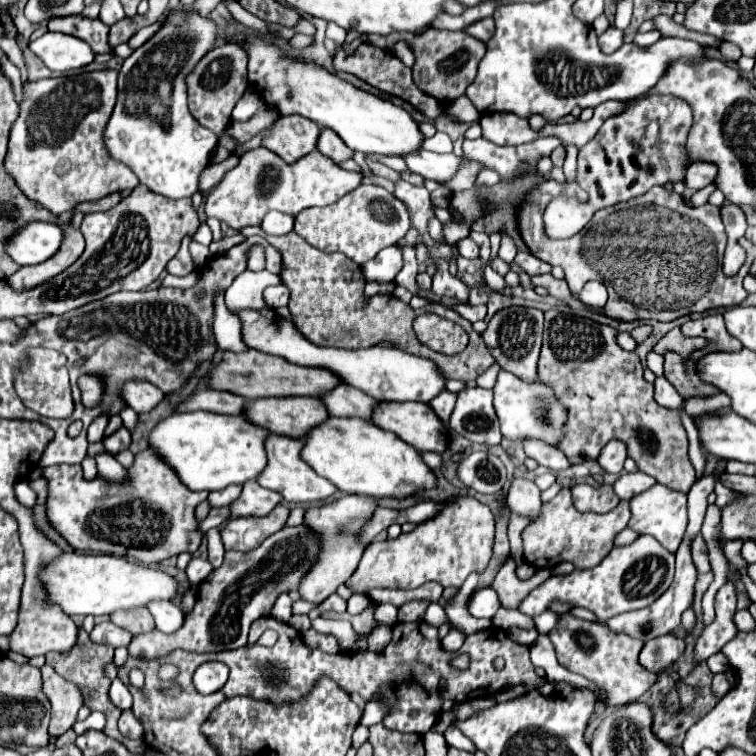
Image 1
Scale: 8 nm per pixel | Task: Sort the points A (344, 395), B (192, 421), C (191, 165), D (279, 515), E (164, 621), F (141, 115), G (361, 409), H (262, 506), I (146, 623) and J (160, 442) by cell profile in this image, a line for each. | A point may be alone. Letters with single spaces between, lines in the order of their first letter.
A G
B J
C F
D
E
H
I

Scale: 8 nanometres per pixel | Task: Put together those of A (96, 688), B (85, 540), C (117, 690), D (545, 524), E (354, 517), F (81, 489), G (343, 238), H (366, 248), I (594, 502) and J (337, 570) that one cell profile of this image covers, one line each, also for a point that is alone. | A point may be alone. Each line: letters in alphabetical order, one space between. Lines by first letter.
A
B F
C
D
E J
G H
I

